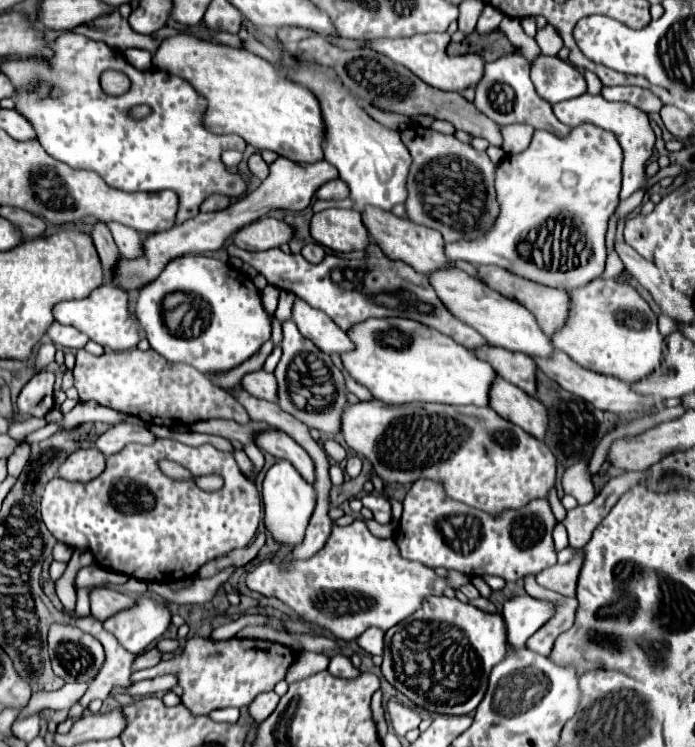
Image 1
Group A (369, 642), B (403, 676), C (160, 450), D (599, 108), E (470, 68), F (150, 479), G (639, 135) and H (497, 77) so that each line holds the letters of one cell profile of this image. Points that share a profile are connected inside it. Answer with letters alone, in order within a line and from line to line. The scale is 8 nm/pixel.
A
B
C F
D G
E
H

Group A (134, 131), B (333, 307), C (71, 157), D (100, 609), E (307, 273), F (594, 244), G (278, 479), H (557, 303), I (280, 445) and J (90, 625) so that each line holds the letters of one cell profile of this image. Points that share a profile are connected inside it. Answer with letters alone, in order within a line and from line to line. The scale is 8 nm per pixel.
A C
B E
D
F
G
H
I
J

